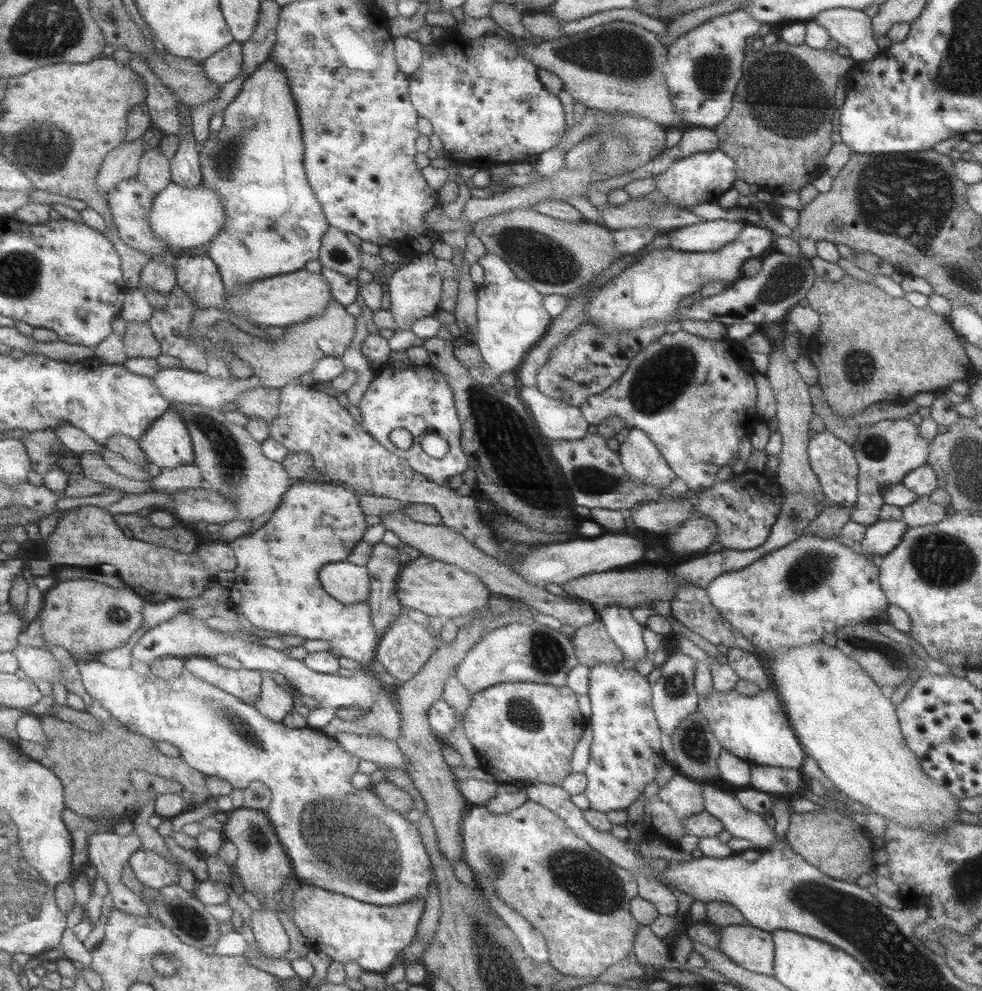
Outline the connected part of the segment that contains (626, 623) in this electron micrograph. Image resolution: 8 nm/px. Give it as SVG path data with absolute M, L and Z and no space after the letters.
M613 605L596 611L596 614L614 643L624 652L627 664L645 660L649 654L642 641L642 630L645 626L638 624L631 617L631 610Z

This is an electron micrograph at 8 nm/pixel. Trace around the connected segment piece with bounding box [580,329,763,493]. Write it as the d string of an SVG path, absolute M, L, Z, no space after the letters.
M678 330L673 333L663 333L657 340L651 342L646 348L643 348L642 352L630 361L629 366L623 371L621 378L617 382L613 382L605 390L591 395L587 398L586 402L580 405L580 411L583 418L588 424L599 424L604 419L611 418L612 416L618 416L623 421L624 426L629 430L631 428L638 428L642 430L651 439L651 442L657 447L657 450L661 453L663 460L667 461L667 464L671 467L674 475L685 482L685 485L689 488L689 492L699 492L703 489L709 489L713 486L716 479L715 474L721 466L730 464L731 460L736 458L737 448L741 446L741 440L749 437L752 434L753 426L763 421L761 415L757 413L755 407L755 383L753 383L753 376L757 373L749 360L749 353L743 348L743 346L729 338L723 338L722 340L705 340L700 336L689 334L684 330Z

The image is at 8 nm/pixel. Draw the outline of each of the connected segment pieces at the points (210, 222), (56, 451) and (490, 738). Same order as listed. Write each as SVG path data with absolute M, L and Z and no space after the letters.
M173 180L158 192L149 220L155 234L173 250L182 253L184 250L207 247L213 243L227 225L227 214L223 195L212 191L204 180L196 187L188 187Z
M54 429L30 431L26 437L22 438L22 441L27 447L35 472L44 477L54 466L63 467L60 450L64 448L64 445Z
M533 682L502 683L482 690L473 696L471 707L464 718L467 736L481 758L480 774L493 773L502 785L522 785L527 780L562 785L573 773L571 762L574 760L577 743L582 738L583 728L587 724L587 720L579 712L579 695L573 689Z

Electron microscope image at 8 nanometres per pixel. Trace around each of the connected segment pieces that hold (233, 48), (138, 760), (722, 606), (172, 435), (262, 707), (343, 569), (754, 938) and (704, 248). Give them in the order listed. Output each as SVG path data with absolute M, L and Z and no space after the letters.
M233 42L203 62L211 80L220 87L239 77L243 70L244 43Z
M49 714L41 715L41 724L47 732L49 744L43 744L44 754L38 762L61 779L61 784L65 788L65 808L73 810L79 816L88 816L96 820L115 814L127 817L129 814L139 814L149 801L156 802L158 792L144 790L141 796L141 792L132 786L132 770L149 772L180 782L186 790L194 792L190 809L204 806L210 796L208 778L203 772L195 770L181 756L171 758L161 754L156 741L142 736L139 732L132 732L131 728L127 728L119 720L112 718L106 722L105 730L101 733L85 731L74 723Z
M807 534L769 551L745 568L722 572L708 582L705 589L719 614L764 652L780 652L792 646L819 642L827 632L875 619L888 605L878 581L878 567L867 555L862 555L855 547L844 546L838 538Z
M172 407L140 438L140 447L161 469L194 463L194 440L182 416Z
M261 671L264 672L262 692L254 706L270 720L283 723L285 718L289 716L289 712L293 712L296 708L295 694L292 694L287 689L283 689L283 686L279 685L272 677L270 671Z
M350 560L329 563L320 571L320 579L326 591L343 604L359 604L370 599L372 580L366 566Z
M725 925L719 927L718 950L737 966L759 975L773 975L774 948L770 932L751 925Z
M729 215L724 220L707 220L679 227L669 234L670 249L683 252L714 252L735 241L744 223Z

